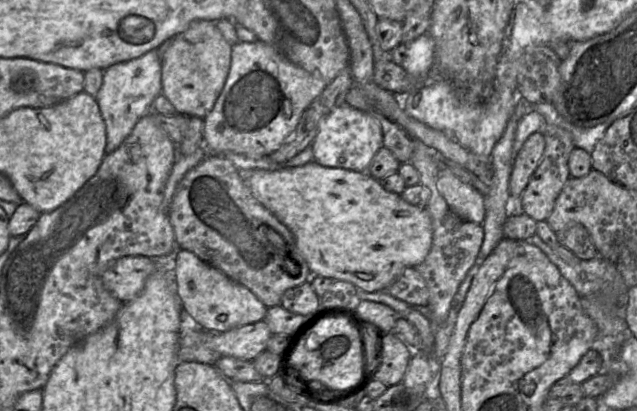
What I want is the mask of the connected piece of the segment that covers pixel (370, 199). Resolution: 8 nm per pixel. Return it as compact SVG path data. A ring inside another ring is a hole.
M312 160L292 168L255 169L245 178L255 197L291 230L312 276L347 281L365 292L383 291L405 268L421 264L431 249L433 227L426 207L411 205L401 195L386 191L368 173L325 167Z

